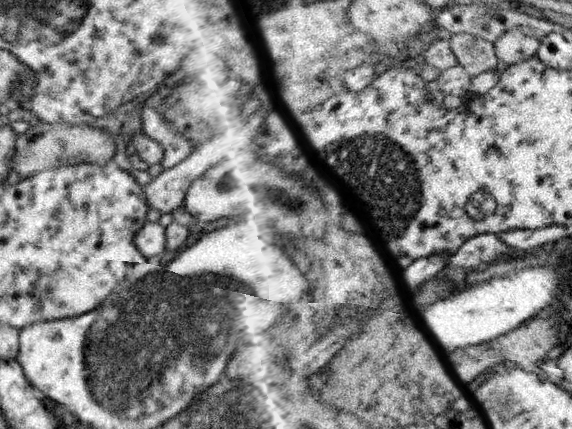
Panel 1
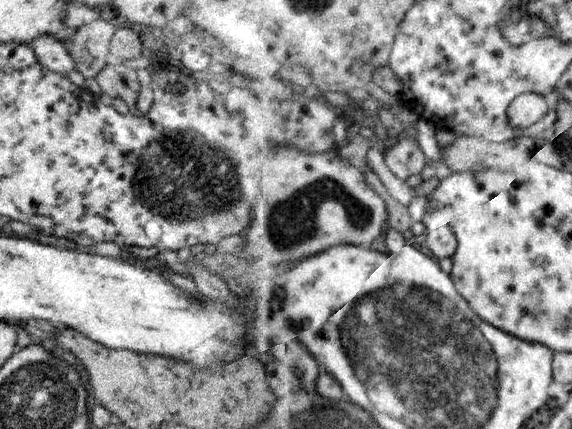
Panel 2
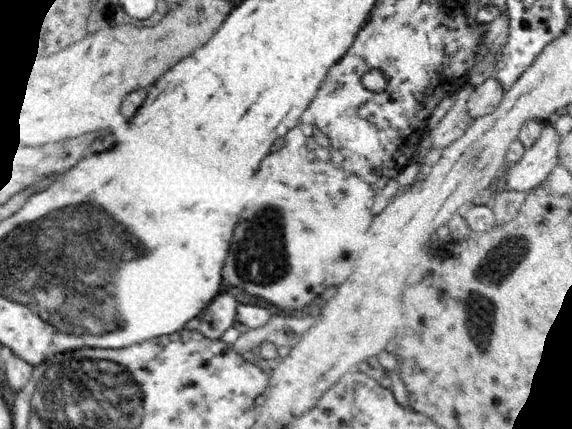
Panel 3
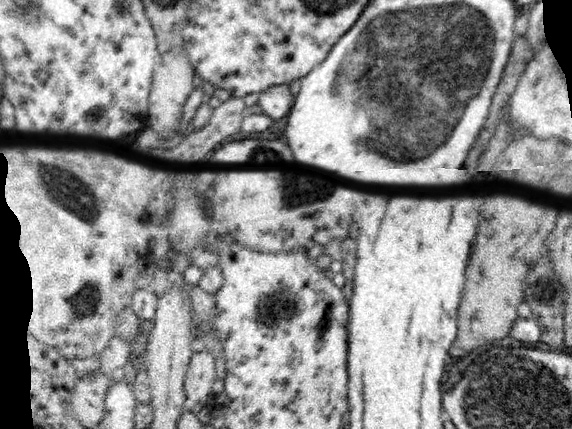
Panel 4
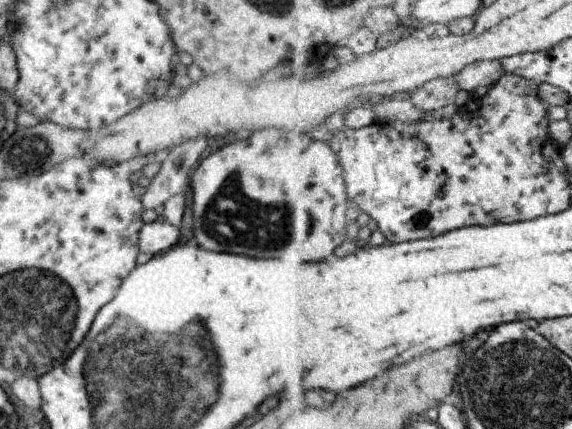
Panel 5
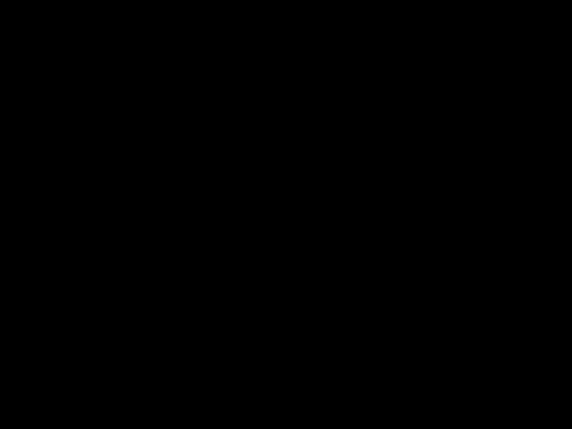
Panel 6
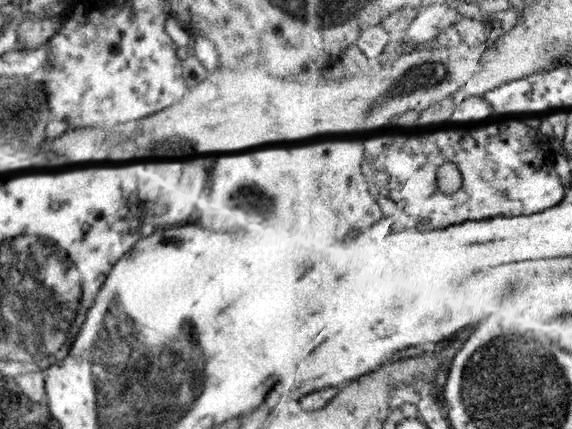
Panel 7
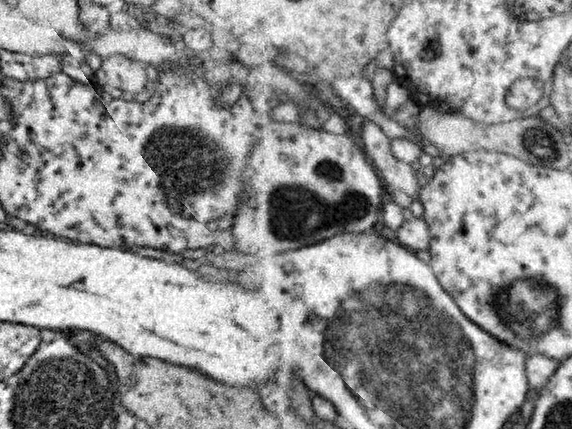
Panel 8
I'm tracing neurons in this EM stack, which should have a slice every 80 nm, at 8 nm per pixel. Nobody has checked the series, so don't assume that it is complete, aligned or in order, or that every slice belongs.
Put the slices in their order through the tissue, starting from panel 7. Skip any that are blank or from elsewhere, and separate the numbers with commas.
7, 3, 5, 4, 8, 2, 1

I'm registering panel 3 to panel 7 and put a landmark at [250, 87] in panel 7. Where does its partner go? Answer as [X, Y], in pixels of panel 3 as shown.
[388, 313]

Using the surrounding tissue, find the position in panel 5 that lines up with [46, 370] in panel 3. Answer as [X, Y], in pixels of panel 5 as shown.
[46, 372]

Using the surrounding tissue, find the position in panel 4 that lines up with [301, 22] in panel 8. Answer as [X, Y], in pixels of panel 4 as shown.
[116, 196]

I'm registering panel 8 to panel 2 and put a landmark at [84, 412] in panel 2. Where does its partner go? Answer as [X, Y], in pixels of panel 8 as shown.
[105, 415]

